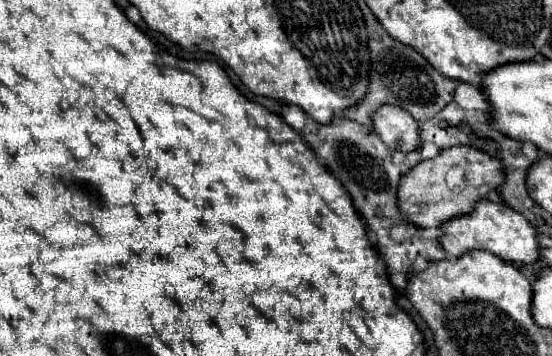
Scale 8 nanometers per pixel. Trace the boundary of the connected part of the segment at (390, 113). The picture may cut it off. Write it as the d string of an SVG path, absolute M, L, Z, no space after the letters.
M385 105L373 115L373 125L377 135L391 149L409 153L421 149L423 139L419 133L419 123L401 107Z

